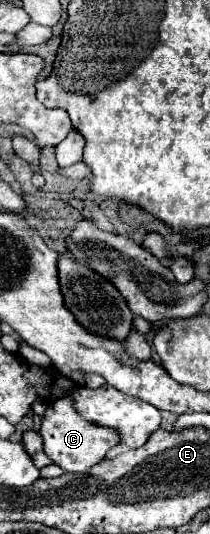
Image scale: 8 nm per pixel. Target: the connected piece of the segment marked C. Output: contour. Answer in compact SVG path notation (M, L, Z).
M61 399L59 403L47 407L39 435L43 437L45 455L67 473L89 471L105 457L111 447L117 445L115 431L107 431L107 427L91 427L91 423L79 419L77 411L71 407L71 399Z

